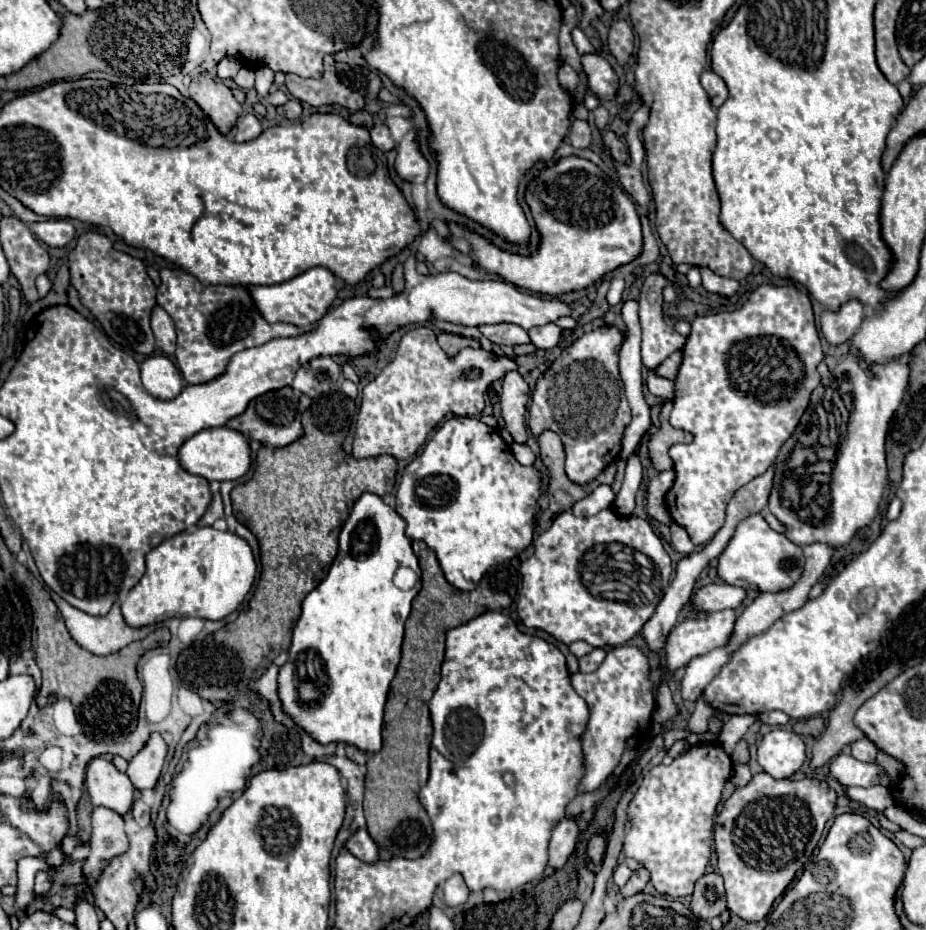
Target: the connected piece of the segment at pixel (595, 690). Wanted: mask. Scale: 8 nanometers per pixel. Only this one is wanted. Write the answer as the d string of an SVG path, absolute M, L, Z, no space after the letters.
M636 646L610 648L606 660L596 672L572 674L574 690L586 700L590 708L590 720L582 738L586 774L580 780L584 790L596 790L618 766L622 752L636 736L640 722L650 722L654 712L654 682L650 680L650 666L646 654Z

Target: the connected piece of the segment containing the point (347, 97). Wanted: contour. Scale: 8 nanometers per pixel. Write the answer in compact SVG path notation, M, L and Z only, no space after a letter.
M326 56L324 58L324 76L322 78L318 78L318 80L314 80L314 78L298 78L298 76L294 76L294 74L286 74L286 88L290 90L290 94L294 96L294 98L298 98L300 102L308 102L308 104L312 104L312 106L324 106L324 104L338 104L338 106L344 106L344 108L348 108L348 110L352 110L352 112L356 112L356 110L362 110L364 108L364 96L362 94L358 94L358 92L354 92L354 90L350 90L348 86L344 86L342 82L340 82L340 78L338 78L338 74L336 74L336 66L334 66L334 58L332 56Z

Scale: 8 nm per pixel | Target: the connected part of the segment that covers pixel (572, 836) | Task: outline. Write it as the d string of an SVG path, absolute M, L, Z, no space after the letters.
M566 816L564 820L560 820L550 838L548 864L554 868L562 868L566 864L568 856L574 852L574 848L578 844L578 836L580 836L580 828L576 822L576 816Z

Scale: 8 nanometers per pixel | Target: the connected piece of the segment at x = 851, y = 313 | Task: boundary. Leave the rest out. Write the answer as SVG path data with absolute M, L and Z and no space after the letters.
M858 300L844 302L836 312L824 310L820 318L822 334L830 344L842 344L860 330L864 316L866 316L866 308Z

